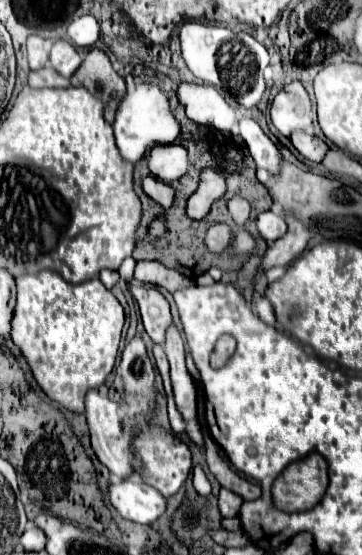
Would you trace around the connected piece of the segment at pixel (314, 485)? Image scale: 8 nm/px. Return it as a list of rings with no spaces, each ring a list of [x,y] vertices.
[[[310,454],[290,464],[272,486],[272,504],[282,512],[312,508],[328,486],[328,464],[320,454]]]

